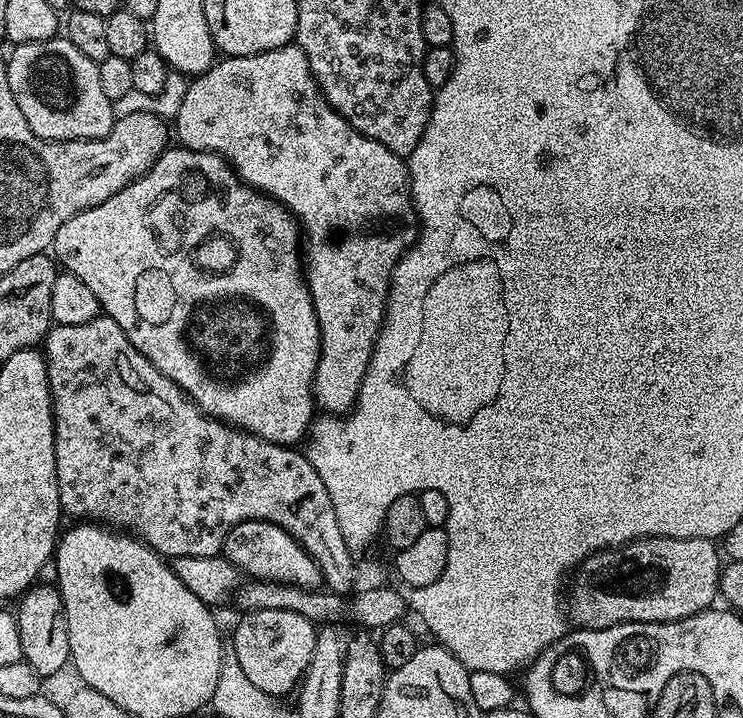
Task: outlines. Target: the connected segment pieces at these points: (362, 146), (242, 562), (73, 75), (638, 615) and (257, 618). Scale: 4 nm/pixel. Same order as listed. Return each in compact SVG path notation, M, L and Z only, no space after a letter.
M295 43L288 44L285 48L270 50L253 56L230 56L220 58L213 63L200 76L195 77L189 83L186 94L182 98L182 106L178 106L178 114L174 117L174 136L181 145L193 148L196 152L218 152L233 168L236 175L250 188L280 201L293 217L298 221L303 235L306 237L306 279L308 291L312 294L312 305L316 311L316 317L320 323L320 361L316 367L316 376L312 379L312 394L317 405L320 404L328 414L344 414L355 405L356 395L360 393L362 378L368 369L368 363L372 357L372 351L376 345L376 339L380 333L380 327L384 325L384 307L388 305L388 287L392 281L392 271L400 257L412 247L414 232L408 227L413 227L414 209L412 197L408 190L408 166L399 156L390 151L382 142L366 138L346 118L342 118L324 100L316 80L312 76L310 66L306 62L306 54L296 47Z
M244 520L228 532L222 549L241 573L250 575L260 582L273 584L297 584L299 588L319 589L322 584L320 567L316 559L289 534L285 528L279 528L265 520Z
M53 38L18 44L11 51L12 57L6 60L10 90L35 136L43 140L97 140L110 134L114 102L102 91L98 64L86 58L74 42Z
M645 536L643 540L631 540L629 544L623 545L622 553L624 557L616 550L605 550L596 552L593 556L588 556L575 569L572 580L572 593L566 596L566 616L569 621L572 620L577 629L595 630L598 628L609 628L615 624L669 624L682 618L690 618L699 612L709 611L713 607L712 599L717 599L720 591L720 573L722 571L722 556L718 551L717 545L710 540L702 538L670 538L669 536Z
M256 608L253 612L244 612L241 617L232 636L239 674L246 674L258 689L270 697L281 698L288 691L291 693L299 685L314 654L317 625L302 618L302 614L294 614L294 610Z

